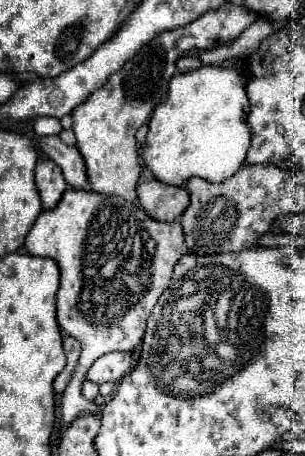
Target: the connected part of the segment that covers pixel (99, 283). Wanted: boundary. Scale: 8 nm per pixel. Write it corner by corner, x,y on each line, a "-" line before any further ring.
70,189
62,195
60,203
54,209
40,213
34,227
26,235
24,247
34,257
50,257
58,263
60,289
56,297
56,321
66,335
74,337
82,345
78,365
62,395
62,423
70,425
80,413
92,413
100,417
100,407
84,399
82,395
82,383
86,379
86,373
98,357
110,351
132,351
142,341
146,333
146,321
160,295
168,289
174,265
182,255
188,253
182,223
154,221
140,205
126,199
98,195
94,191

